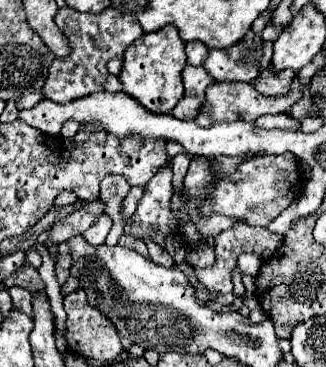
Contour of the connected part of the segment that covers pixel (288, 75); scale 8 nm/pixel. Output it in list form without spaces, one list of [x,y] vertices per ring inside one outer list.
[[[272,63],[256,77],[254,87],[258,93],[262,95],[284,95],[290,93],[290,81],[296,73],[292,69],[284,69],[284,71],[274,71]]]

